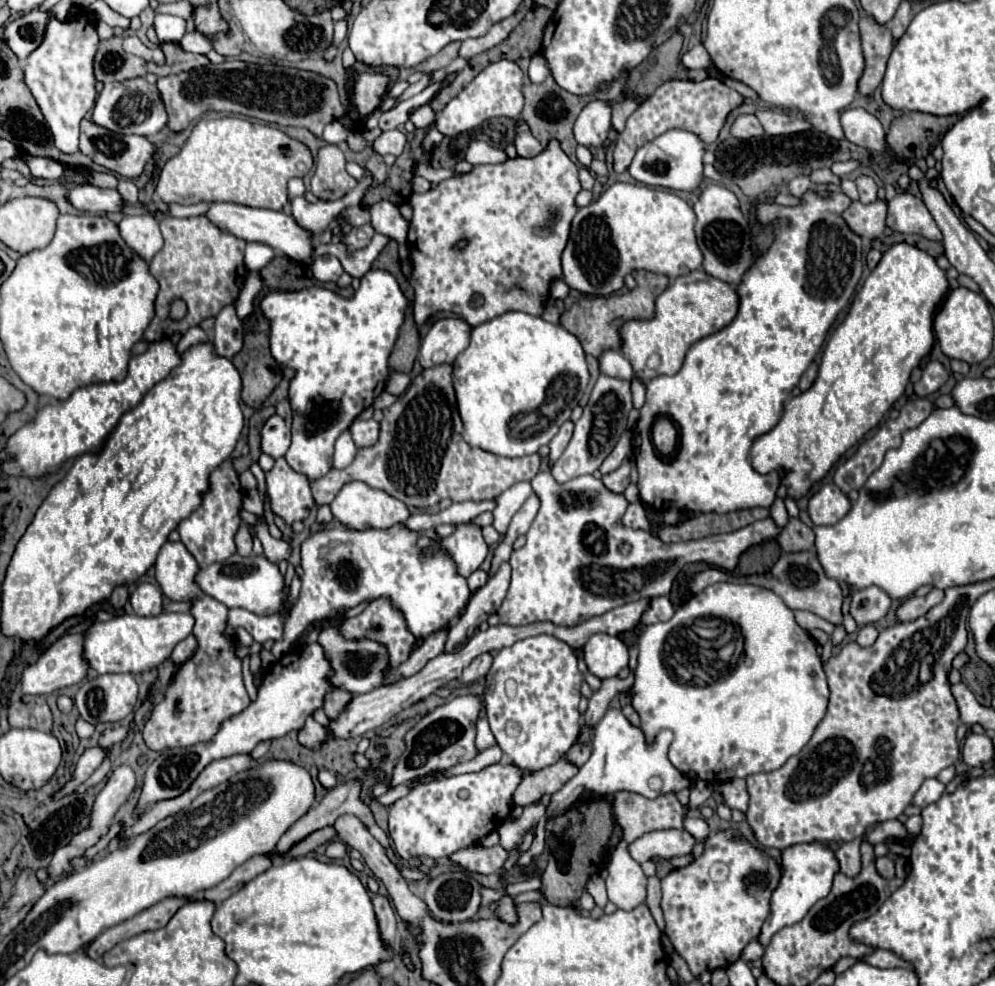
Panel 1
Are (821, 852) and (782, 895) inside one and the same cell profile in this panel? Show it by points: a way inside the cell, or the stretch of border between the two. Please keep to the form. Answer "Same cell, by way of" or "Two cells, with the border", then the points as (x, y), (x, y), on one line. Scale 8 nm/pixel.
Same cell, by way of (796, 876), (786, 895)

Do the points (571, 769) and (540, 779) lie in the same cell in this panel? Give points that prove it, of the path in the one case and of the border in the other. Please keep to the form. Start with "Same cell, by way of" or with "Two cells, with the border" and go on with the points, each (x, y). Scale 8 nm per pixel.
Same cell, by way of (554, 773)

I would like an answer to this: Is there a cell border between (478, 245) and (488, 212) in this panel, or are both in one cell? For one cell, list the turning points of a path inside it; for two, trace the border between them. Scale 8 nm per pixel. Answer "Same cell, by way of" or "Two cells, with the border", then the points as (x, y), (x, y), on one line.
Same cell, by way of (488, 230)

